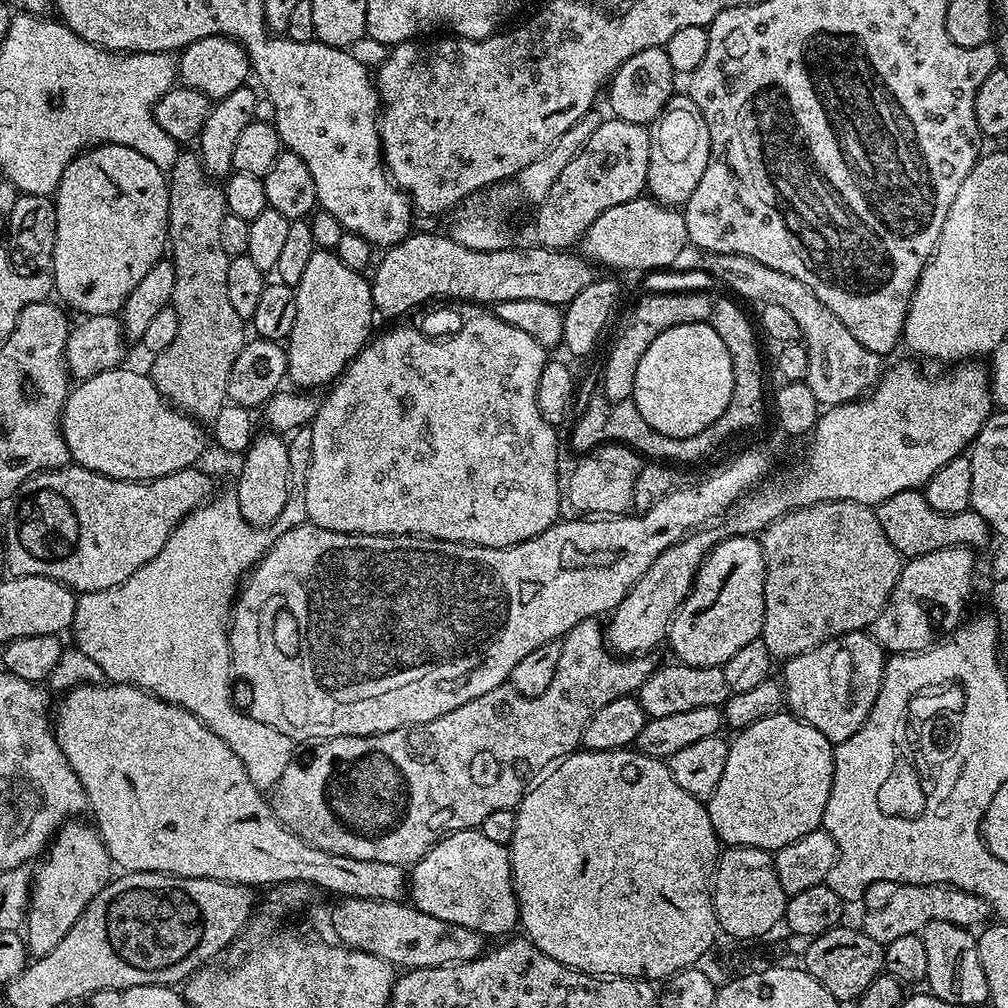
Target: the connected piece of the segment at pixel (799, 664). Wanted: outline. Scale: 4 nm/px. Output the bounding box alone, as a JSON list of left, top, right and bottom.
[782,631,885,745]

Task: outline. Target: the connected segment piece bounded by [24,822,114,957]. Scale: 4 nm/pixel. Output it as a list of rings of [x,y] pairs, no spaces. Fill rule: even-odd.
[[[69,822],[60,827],[60,831],[56,833],[54,839],[49,843],[45,856],[39,861],[39,868],[35,869],[33,873],[33,884],[32,892],[29,896],[29,905],[28,905],[28,915],[25,916],[25,927],[24,927],[24,937],[25,943],[28,945],[29,953],[33,957],[44,956],[49,953],[54,946],[58,946],[58,942],[62,942],[62,938],[66,938],[66,930],[70,930],[70,926],[74,926],[74,922],[78,922],[78,918],[82,914],[82,910],[86,910],[86,906],[91,902],[99,892],[107,886],[110,877],[114,872],[114,865],[110,854],[106,850],[104,841],[100,839],[100,833],[96,831],[95,827],[91,823],[88,824],[76,824],[80,822]]]

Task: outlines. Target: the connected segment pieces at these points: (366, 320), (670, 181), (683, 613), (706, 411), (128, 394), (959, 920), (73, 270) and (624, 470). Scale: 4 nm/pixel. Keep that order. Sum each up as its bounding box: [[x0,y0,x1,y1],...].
[[286,250,374,390],[646,94,710,206],[666,535,766,668],[630,321,734,438],[59,367,205,482],[860,880,990,945],[50,144,168,316],[566,443,642,518]]

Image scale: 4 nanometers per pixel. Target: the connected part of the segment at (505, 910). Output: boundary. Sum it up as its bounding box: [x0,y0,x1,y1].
[410,828,518,938]

